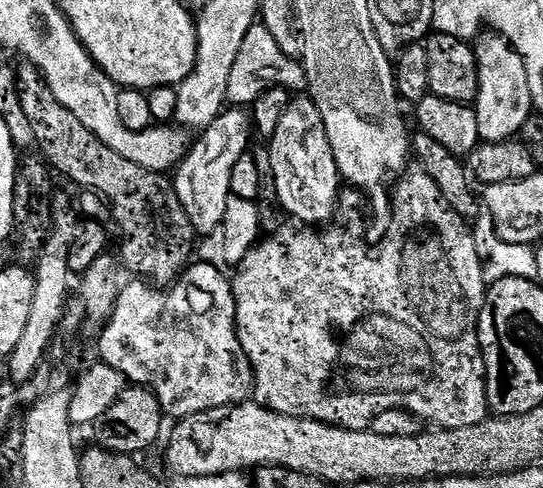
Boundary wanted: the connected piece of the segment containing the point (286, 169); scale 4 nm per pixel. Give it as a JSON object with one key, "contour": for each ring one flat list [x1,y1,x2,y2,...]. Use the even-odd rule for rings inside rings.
{"contour":[[310,99,292,100,290,107,281,115,281,123,277,131,269,138,269,148,273,155,273,192,279,196,279,201,296,217,296,222,307,227,323,227,332,220,335,208,339,205,339,185,341,178,337,159,333,159,333,147,330,146,329,135,322,119,322,113,314,101]]}

